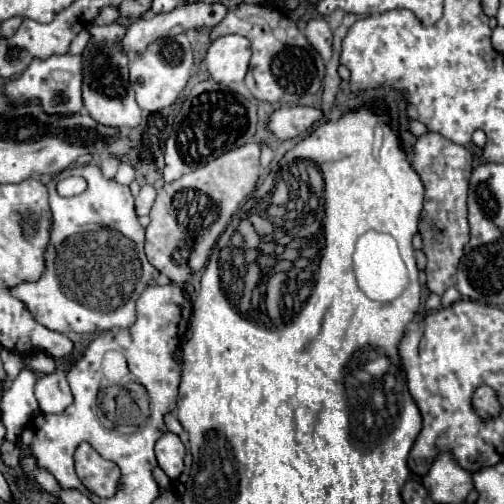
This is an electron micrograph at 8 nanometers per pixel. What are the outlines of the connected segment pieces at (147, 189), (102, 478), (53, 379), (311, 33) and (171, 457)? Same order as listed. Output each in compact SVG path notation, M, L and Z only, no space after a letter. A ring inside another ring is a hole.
M143 185L143 187L141 187L141 193L139 193L137 199L135 199L137 215L149 215L149 209L153 207L155 197L157 197L155 187L153 187L153 185Z
M81 443L75 453L75 471L81 483L95 495L113 497L119 485L119 467L103 459L89 443Z
M63 371L41 375L35 385L35 397L43 413L61 413L73 403L73 395Z
M315 17L315 19L311 19L307 23L305 37L317 49L317 53L321 53L321 57L325 61L331 59L331 53L333 53L333 47L331 47L333 33L331 33L331 29L329 29L329 25L327 25L327 21L323 17Z
M165 433L157 445L155 455L159 461L159 467L169 475L169 479L177 479L183 471L183 457L185 457L185 445L175 433Z

